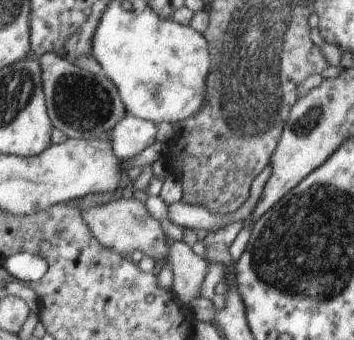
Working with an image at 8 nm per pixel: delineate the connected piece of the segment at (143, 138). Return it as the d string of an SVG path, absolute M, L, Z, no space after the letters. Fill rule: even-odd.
M129 113L122 117L107 134L112 141L113 153L122 161L131 159L155 139L155 125Z

